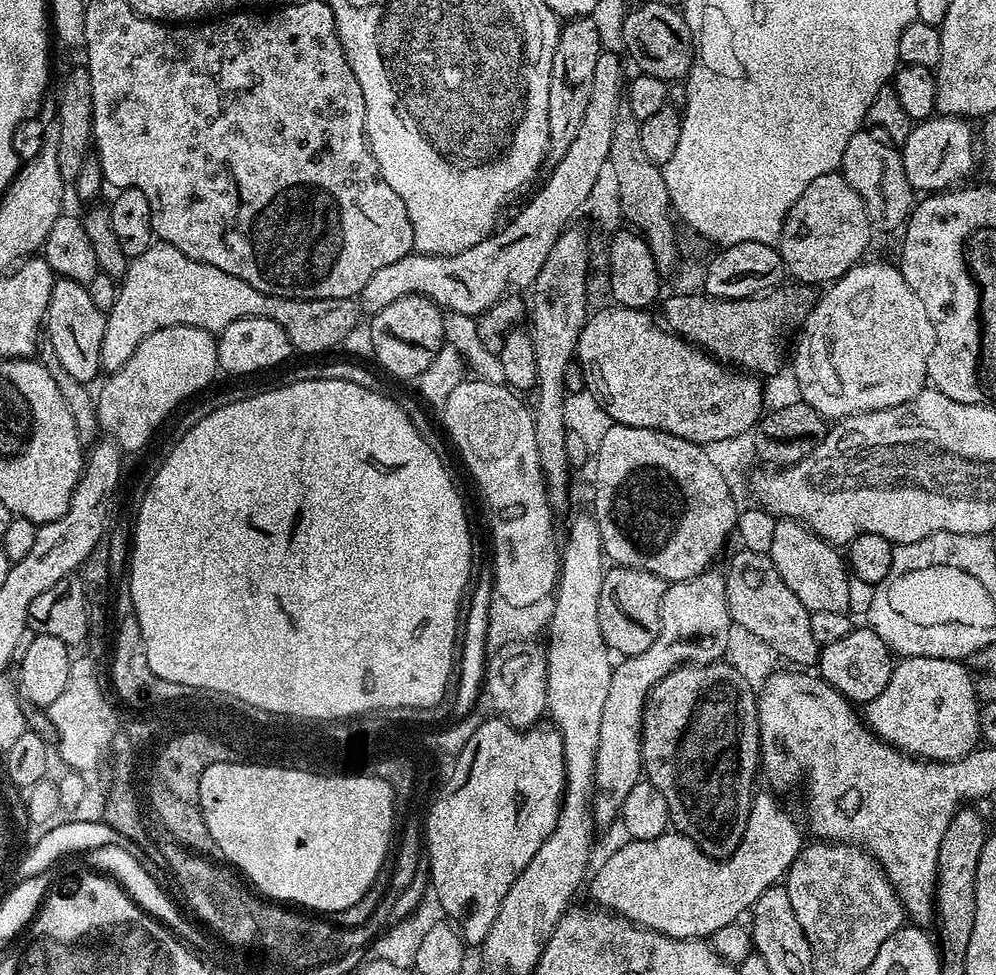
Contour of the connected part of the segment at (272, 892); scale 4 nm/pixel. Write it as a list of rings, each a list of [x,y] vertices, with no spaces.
[[[220,764],[206,766],[206,770],[202,770],[202,782],[199,785],[200,813],[206,818],[206,826],[210,826],[210,834],[213,836],[214,842],[218,842],[220,856],[233,869],[243,873],[257,889],[260,887],[265,893],[260,892],[273,901],[293,900],[296,904],[313,904],[320,911],[317,913],[320,914],[336,913],[345,908],[345,905],[358,902],[360,896],[366,894],[369,881],[375,876],[377,865],[385,863],[386,845],[384,839],[390,836],[387,827],[388,788],[380,785],[380,780],[315,780],[300,770],[278,769],[275,766]]]

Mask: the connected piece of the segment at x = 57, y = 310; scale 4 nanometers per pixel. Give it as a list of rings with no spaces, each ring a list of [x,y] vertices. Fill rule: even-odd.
[[[57,279],[48,315],[46,317],[46,340],[52,344],[58,362],[78,382],[88,384],[96,375],[101,375],[102,334],[106,330],[106,316],[94,306],[87,287],[73,280]]]

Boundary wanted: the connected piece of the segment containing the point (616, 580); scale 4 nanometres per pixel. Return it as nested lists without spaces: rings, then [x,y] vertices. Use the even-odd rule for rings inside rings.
[[[612,566],[605,571],[602,590],[598,594],[598,626],[602,630],[605,644],[613,653],[620,652],[621,657],[637,656],[654,646],[654,638],[658,638],[660,629],[660,607],[665,587],[666,581],[646,570]]]

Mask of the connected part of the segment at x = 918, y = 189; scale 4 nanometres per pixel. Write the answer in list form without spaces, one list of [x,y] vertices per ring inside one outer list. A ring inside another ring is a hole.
[[[933,115],[931,120],[922,120],[913,123],[908,130],[908,137],[899,149],[902,158],[902,170],[906,170],[906,178],[910,182],[913,193],[931,194],[951,189],[963,176],[972,172],[972,167],[978,164],[978,136],[972,133],[972,128],[967,119],[959,116]]]

